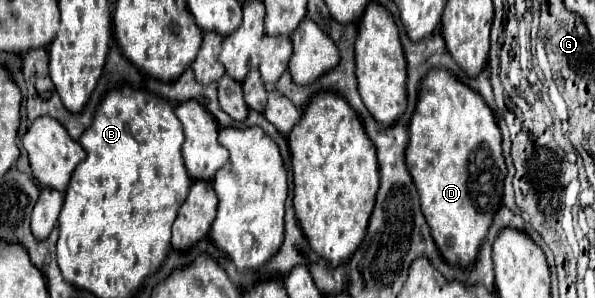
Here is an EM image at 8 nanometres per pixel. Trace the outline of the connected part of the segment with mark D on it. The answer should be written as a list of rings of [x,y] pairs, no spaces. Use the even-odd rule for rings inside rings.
[[[433,68],[421,80],[421,96],[409,124],[409,144],[405,150],[405,164],[413,176],[415,188],[421,196],[423,216],[431,228],[431,236],[441,256],[451,266],[469,266],[475,262],[479,246],[487,236],[491,220],[501,206],[503,178],[507,174],[501,156],[501,132],[495,116],[485,100],[469,86],[459,82],[449,70]]]

